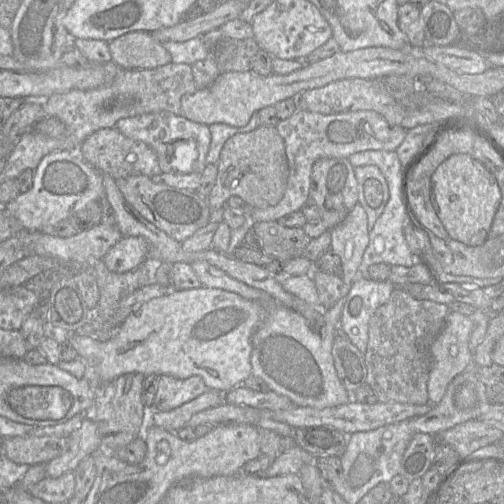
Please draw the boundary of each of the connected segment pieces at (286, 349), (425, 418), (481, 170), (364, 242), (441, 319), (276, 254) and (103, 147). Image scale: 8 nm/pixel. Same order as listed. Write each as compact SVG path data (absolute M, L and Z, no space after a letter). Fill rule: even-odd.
M205 261L191 264L202 287L218 288L236 293L244 299L262 304L265 318L252 337L252 374L261 378L270 390L288 397L298 407L317 409L347 404L352 395L339 380L332 357L332 344L339 335L340 320L345 299L340 299L331 308L323 310L324 325L314 331L307 320L297 312L283 306L270 305L271 298L260 289L240 282L219 268Z
M471 361L466 369L450 382L439 403L432 405L432 408L426 414L409 420L410 427L415 432L435 436L458 424L478 419L485 413L490 408L491 403L488 400L484 384L477 377L477 368L480 367L477 367L474 361Z
M454 154L431 176L431 204L449 237L467 246L480 246L488 238L501 193L494 176L468 154Z
M357 203L346 218L332 228L330 250L339 256L342 264L342 296L346 298L356 279L365 249L369 243L367 215Z
M394 289L387 302L376 309L369 320L364 359L366 384L376 394L378 402L428 404L431 347L444 328L449 312L446 304L417 300L402 289Z
M277 221L257 222L253 230L262 240L262 251L281 263L303 256L311 240L301 227L284 227Z
M116 127L103 128L91 134L81 144L78 153L90 166L114 180L132 175L153 178L162 173L155 152L144 142L126 137Z

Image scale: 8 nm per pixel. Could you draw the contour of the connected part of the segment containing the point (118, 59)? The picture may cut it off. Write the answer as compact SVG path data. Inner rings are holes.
M130 32L109 42L112 61L126 70L153 69L172 62L164 45L148 32Z

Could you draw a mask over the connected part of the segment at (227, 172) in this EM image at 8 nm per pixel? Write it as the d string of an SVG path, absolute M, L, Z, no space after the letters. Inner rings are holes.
M260 126L248 133L237 133L229 138L220 153L217 163L218 173L216 182L207 197L210 212L216 212L226 206L230 197L238 196L250 208L267 208L277 205L284 196L288 179L288 164L285 152L285 143L276 127Z

